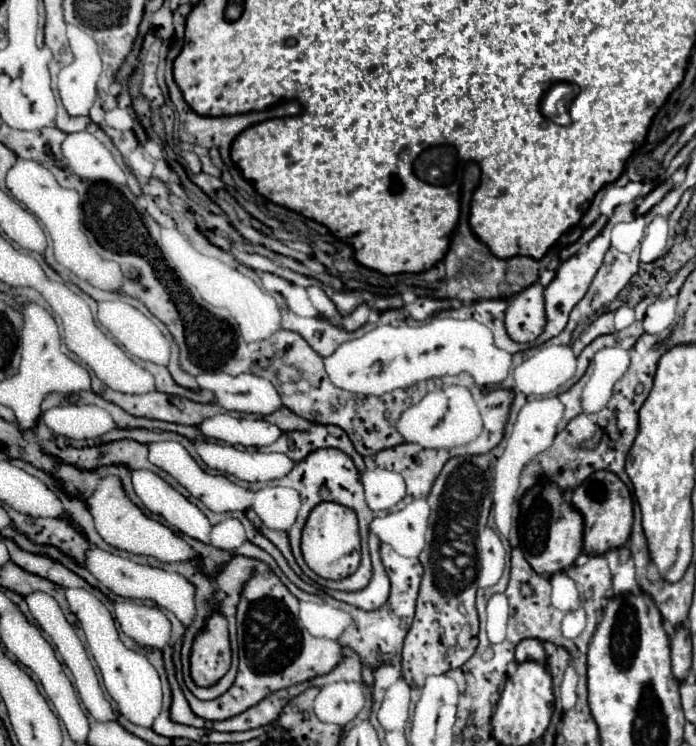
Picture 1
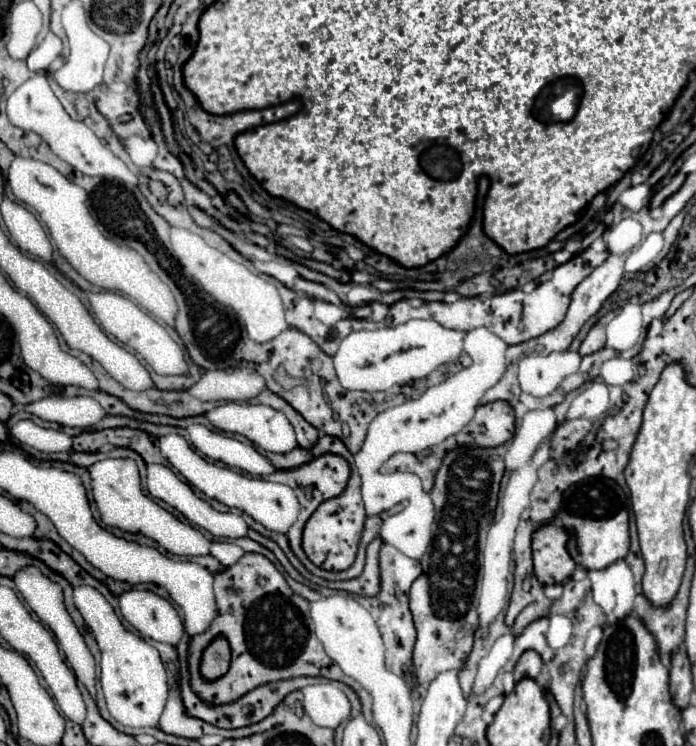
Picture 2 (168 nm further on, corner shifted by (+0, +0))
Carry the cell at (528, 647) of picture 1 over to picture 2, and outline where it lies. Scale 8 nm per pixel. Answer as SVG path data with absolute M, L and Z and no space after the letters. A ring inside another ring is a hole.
M524 652L522 658L518 660L516 668L514 668L514 680L520 682L522 678L538 678L540 674L540 668L542 668L542 658L536 654L536 652Z

